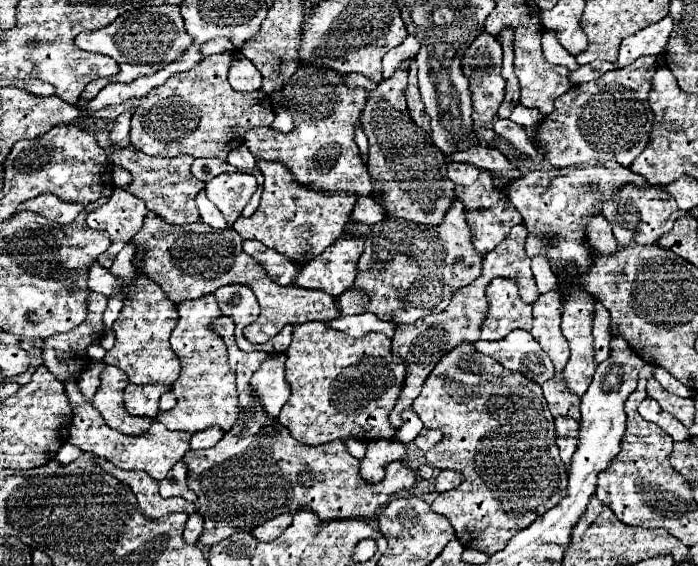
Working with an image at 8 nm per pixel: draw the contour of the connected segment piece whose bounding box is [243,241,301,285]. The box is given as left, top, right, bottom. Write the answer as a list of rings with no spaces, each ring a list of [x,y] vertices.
[[[243,241],[243,251],[251,257],[255,257],[259,263],[263,263],[269,271],[269,275],[279,283],[287,285],[293,281],[293,277],[301,271],[299,263],[291,263],[285,255],[279,255],[277,251],[265,247],[259,241]]]

